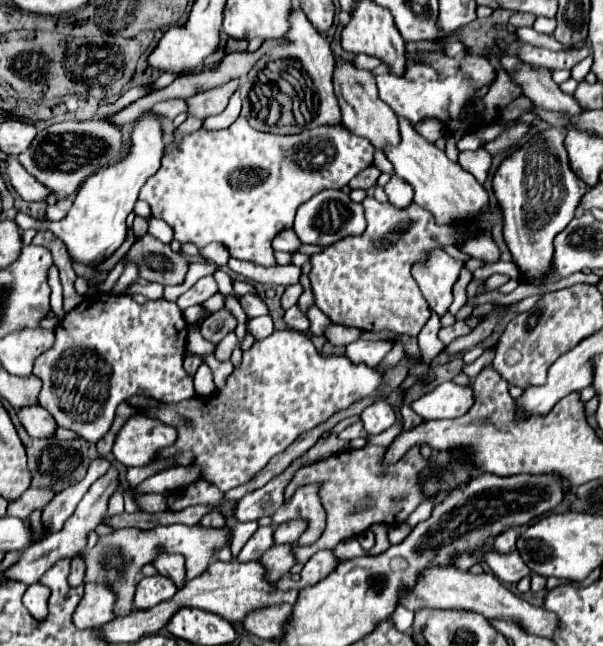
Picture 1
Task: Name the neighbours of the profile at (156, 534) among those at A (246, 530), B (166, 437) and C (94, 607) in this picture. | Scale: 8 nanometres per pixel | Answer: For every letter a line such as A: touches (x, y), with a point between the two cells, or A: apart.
A: touches (231, 537)
B: apart
C: touches (111, 588)

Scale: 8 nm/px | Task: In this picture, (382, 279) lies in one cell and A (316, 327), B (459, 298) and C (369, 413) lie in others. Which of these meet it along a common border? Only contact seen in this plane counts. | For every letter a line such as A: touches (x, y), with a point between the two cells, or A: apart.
A: touches (325, 313)
B: apart
C: apart

